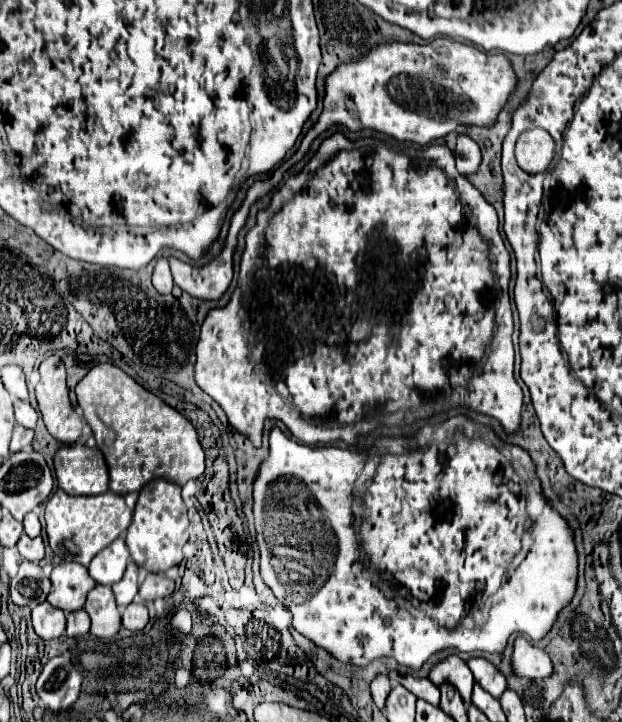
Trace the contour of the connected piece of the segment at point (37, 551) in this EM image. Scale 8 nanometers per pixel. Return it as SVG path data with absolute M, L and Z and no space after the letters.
M22 534L16 546L18 546L18 552L22 554L22 558L26 558L26 560L40 562L44 558L44 542L42 542L42 536L30 538L28 534Z

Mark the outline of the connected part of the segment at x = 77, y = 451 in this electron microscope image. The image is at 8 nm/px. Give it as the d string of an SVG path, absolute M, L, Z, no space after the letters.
M62 446L54 456L54 472L66 494L90 496L108 490L108 466L98 448Z

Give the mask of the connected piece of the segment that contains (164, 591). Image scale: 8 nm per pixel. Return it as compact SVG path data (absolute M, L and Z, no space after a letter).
M146 574L144 582L140 584L140 596L144 600L156 600L170 596L174 592L174 582L168 580L164 574Z

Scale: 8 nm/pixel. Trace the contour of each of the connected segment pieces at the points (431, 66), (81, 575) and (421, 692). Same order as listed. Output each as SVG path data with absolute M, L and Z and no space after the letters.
M436 38L430 44L388 44L388 46L378 46L376 50L370 50L370 54L366 54L364 58L360 58L360 62L354 64L346 64L340 66L336 72L332 72L326 78L326 98L324 98L324 110L316 122L316 126L304 136L301 141L300 148L276 169L276 172L262 182L254 182L252 188L248 190L242 206L236 210L236 214L232 216L230 222L230 230L226 236L226 246L222 250L222 254L218 258L214 258L210 264L206 264L204 268L194 268L190 264L184 264L176 258L170 258L170 268L172 268L172 276L174 276L174 284L180 286L184 292L188 292L194 298L200 300L220 300L224 296L224 292L228 290L232 278L234 278L234 250L236 250L236 242L238 242L238 232L246 226L250 208L256 200L264 198L280 180L282 174L288 171L292 166L298 163L306 152L310 150L310 144L322 134L326 132L330 126L340 124L346 126L350 132L358 132L358 130L376 130L382 134L388 134L400 142L416 142L420 146L444 138L446 134L454 132L460 124L466 126L494 126L498 120L500 110L504 108L504 104L508 102L510 94L516 90L518 86L518 76L510 64L510 60L504 54L488 54L478 50L476 46L470 44L462 44L462 42L454 42L450 38Z
M78 562L58 564L52 570L50 580L52 580L52 590L48 594L48 602L64 612L74 612L84 608L88 592L96 586L86 566L80 566Z
M392 672L390 678L394 684L402 684L406 690L410 690L416 698L422 698L422 700L430 702L432 706L438 706L440 690L428 678L412 678L412 676L404 676L398 672Z

